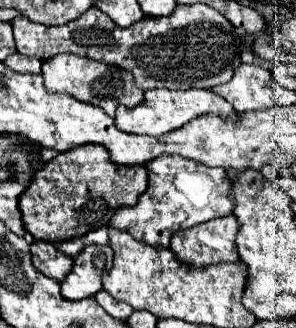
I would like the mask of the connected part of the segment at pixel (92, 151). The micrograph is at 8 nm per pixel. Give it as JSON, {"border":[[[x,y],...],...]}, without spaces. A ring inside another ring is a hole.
{"border":[[[85,144],[73,148],[69,152],[61,152],[43,164],[31,178],[31,184],[21,194],[21,214],[25,216],[25,226],[31,230],[35,240],[49,240],[49,242],[63,242],[71,238],[81,238],[91,230],[109,226],[109,220],[115,216],[119,208],[135,206],[139,196],[147,190],[149,174],[145,166],[119,166],[111,162],[109,152],[97,144]]]}

